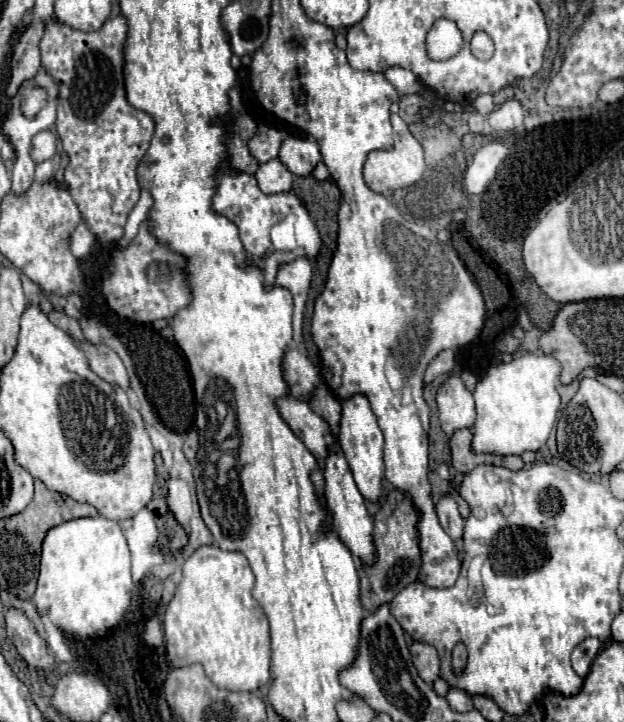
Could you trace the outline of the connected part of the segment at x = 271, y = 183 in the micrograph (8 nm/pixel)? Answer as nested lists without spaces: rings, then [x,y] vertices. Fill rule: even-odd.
[[[270,160],[266,164],[260,164],[256,172],[256,180],[258,180],[258,188],[264,194],[278,194],[278,192],[292,190],[294,176],[280,160]]]

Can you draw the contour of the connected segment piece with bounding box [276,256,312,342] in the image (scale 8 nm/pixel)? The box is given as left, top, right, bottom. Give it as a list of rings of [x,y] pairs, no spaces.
[[[296,258],[288,264],[280,264],[276,274],[276,284],[284,286],[294,296],[294,340],[302,342],[302,314],[308,298],[308,288],[312,280],[312,266],[308,258]]]

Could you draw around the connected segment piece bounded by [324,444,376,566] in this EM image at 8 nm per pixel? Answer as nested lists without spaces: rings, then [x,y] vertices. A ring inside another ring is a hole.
[[[338,444],[332,446],[332,452],[326,458],[324,480],[326,480],[326,492],[324,492],[326,504],[328,504],[328,510],[332,510],[332,516],[334,516],[334,530],[338,532],[340,540],[352,550],[352,554],[360,558],[362,564],[366,564],[366,566],[374,564],[374,560],[376,560],[376,548],[374,548],[374,540],[372,540],[374,522],[372,522],[372,516],[366,512],[364,498],[360,496],[360,490],[356,488],[356,482],[352,478],[348,462],[344,460],[344,454],[342,454]]]

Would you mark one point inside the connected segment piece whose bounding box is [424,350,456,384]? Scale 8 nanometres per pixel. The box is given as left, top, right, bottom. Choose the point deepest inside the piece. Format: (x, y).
(445, 362)

